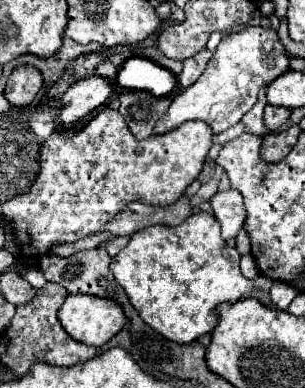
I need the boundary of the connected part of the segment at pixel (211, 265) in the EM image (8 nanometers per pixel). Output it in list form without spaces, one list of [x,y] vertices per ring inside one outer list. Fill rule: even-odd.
[[[201,211],[177,227],[151,225],[133,233],[125,249],[113,257],[109,269],[151,329],[157,329],[169,341],[187,345],[215,327],[215,307],[219,303],[241,299],[253,289],[269,293],[273,285],[281,283],[265,275],[245,279],[239,271],[239,259],[237,249],[221,239],[215,217]]]

